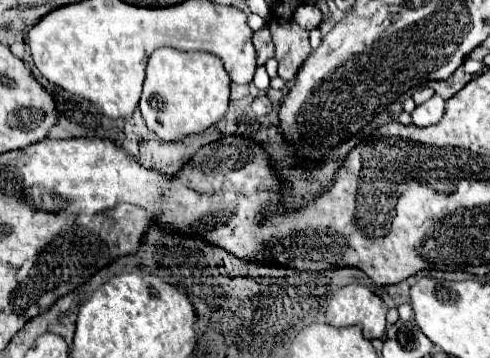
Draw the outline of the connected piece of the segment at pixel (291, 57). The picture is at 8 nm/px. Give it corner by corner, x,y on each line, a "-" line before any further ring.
271,19
269,31
275,43
275,59
279,63
279,77
285,81
293,81
297,73
297,65
311,53
309,31
299,27
293,19

